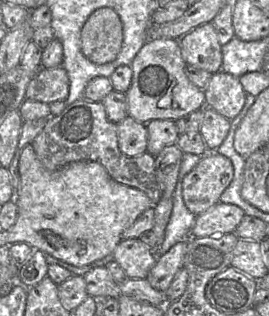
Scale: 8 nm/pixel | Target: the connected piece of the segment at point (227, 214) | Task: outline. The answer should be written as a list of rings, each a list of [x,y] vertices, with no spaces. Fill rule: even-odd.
[[[219,201],[207,211],[196,216],[191,236],[217,236],[234,232],[244,215],[244,211],[238,206]]]

